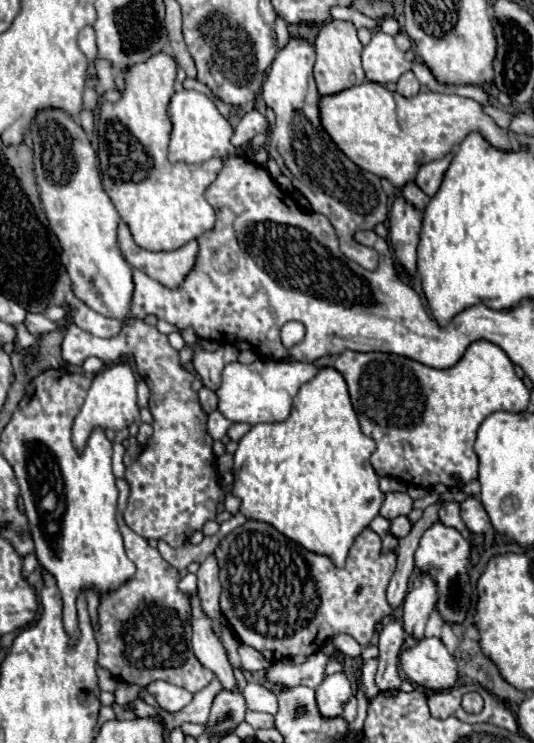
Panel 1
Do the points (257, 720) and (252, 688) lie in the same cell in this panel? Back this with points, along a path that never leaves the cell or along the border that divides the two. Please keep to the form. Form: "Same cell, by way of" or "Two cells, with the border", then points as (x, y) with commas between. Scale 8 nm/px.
Two cells, with the border (247, 710), (273, 713)

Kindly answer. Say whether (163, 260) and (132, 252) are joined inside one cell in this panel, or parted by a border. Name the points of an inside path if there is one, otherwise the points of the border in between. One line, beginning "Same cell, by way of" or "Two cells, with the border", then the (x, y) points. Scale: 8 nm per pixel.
Same cell, by way of (158, 256)

